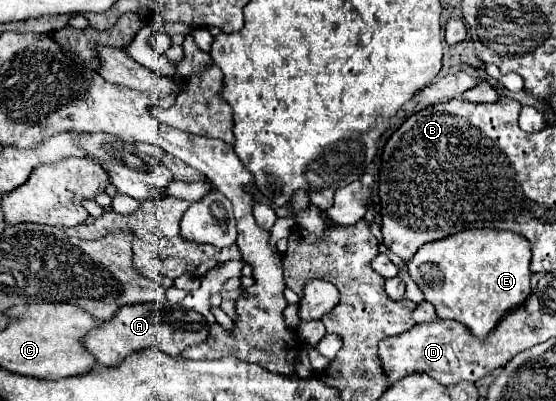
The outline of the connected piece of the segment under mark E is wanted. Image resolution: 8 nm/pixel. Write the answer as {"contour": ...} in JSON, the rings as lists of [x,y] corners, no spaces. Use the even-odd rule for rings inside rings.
{"contour":[[[470,229],[460,231],[450,237],[444,237],[434,243],[426,243],[420,251],[408,261],[408,273],[414,283],[424,293],[426,301],[436,307],[440,319],[454,319],[466,325],[480,341],[496,327],[496,321],[512,307],[526,301],[530,295],[530,245],[528,241],[512,231],[496,231],[496,229]]]}

